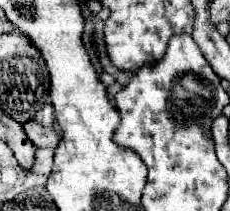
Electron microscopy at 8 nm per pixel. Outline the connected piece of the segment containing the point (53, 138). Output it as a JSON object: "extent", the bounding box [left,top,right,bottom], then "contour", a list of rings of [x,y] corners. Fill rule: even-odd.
{"extent":[25,122,61,148],"contour":[[[27,122],[25,126],[25,134],[27,138],[37,146],[37,148],[55,148],[61,132],[57,132],[57,124],[49,126],[49,128],[41,128],[41,124],[37,122]]]}

